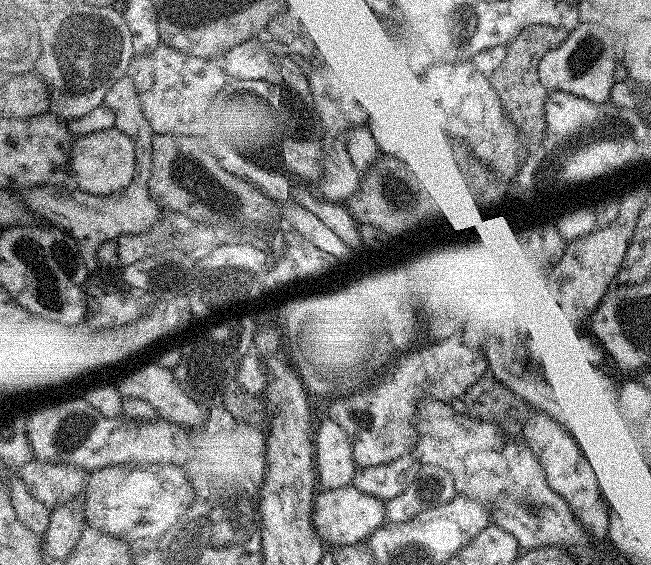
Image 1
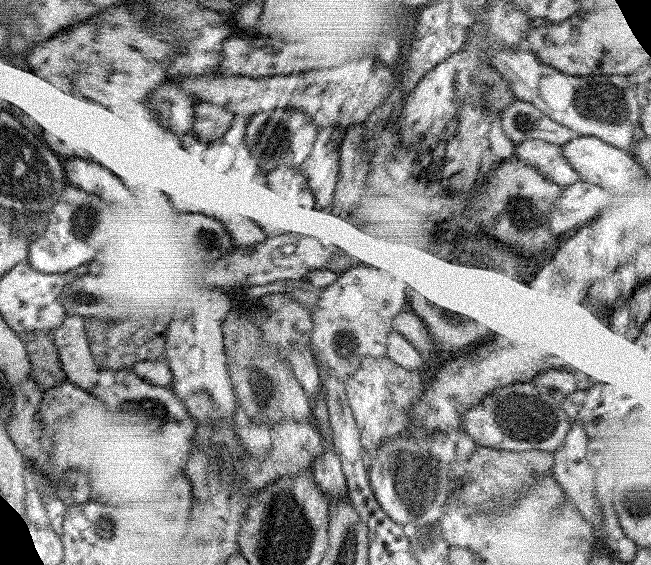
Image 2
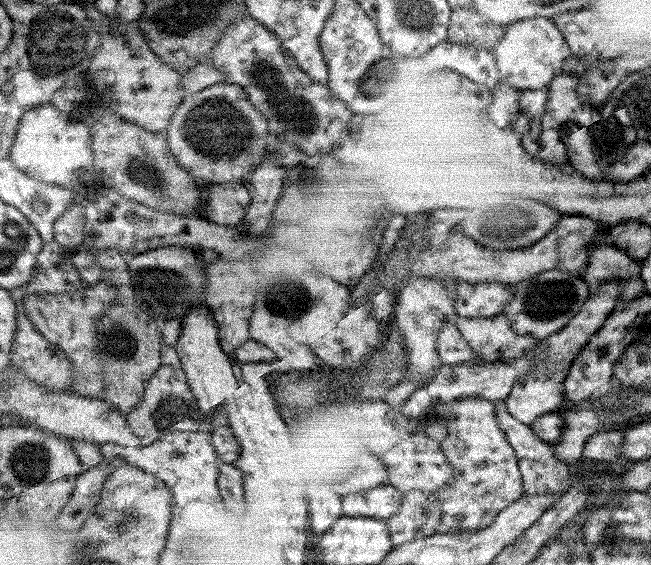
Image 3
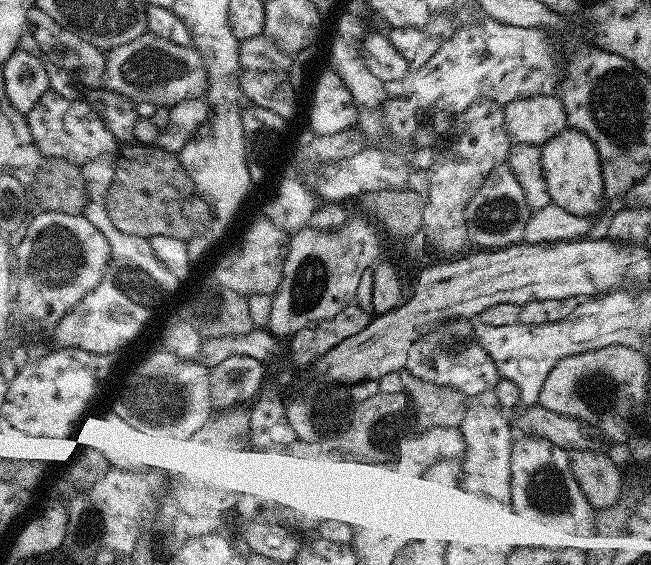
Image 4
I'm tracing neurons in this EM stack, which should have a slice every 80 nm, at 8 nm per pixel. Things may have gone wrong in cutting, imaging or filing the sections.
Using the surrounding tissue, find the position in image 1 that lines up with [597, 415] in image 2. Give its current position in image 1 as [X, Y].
[196, 437]

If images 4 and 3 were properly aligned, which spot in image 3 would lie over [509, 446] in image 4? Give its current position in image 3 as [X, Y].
[67, 440]

